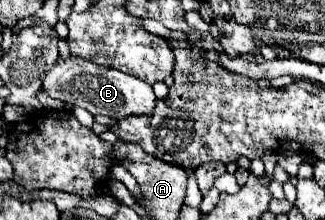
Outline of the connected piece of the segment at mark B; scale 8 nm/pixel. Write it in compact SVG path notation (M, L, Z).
M58 55L56 63L42 79L42 91L48 93L52 99L84 107L92 115L108 115L112 119L124 119L128 115L150 115L156 103L152 85L144 83L142 79L136 79L132 75L120 73L104 65L96 65L88 59L80 59L74 55L66 59Z

